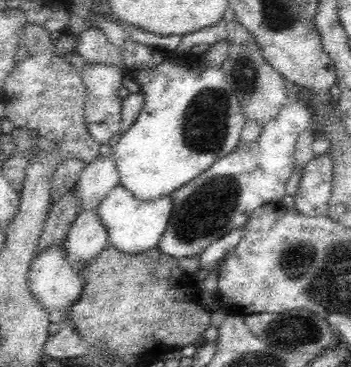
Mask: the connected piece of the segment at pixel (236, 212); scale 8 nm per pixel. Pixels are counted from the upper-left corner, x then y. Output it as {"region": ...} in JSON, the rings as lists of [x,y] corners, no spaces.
{"region":[[[304,99],[286,103],[276,118],[269,120],[263,126],[260,136],[255,141],[252,140],[250,144],[244,144],[244,146],[236,146],[230,154],[219,158],[199,177],[193,178],[180,189],[174,190],[171,194],[172,213],[166,231],[157,244],[160,251],[177,260],[201,255],[212,240],[220,239],[224,234],[236,230],[236,228],[243,228],[255,209],[267,203],[280,203],[286,195],[288,179],[295,169],[294,145],[302,131],[313,129],[312,117],[310,106]]]}

